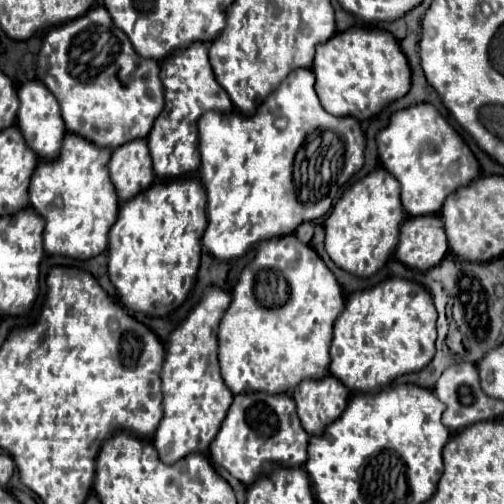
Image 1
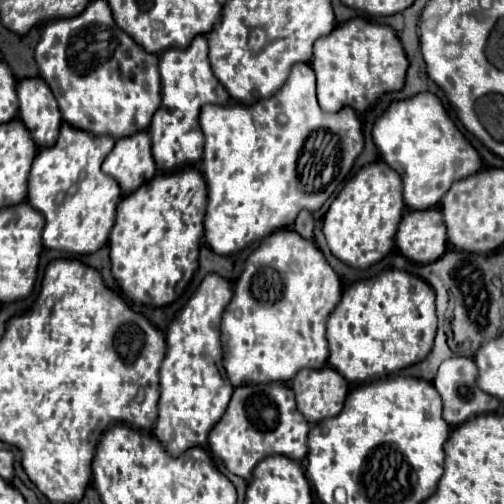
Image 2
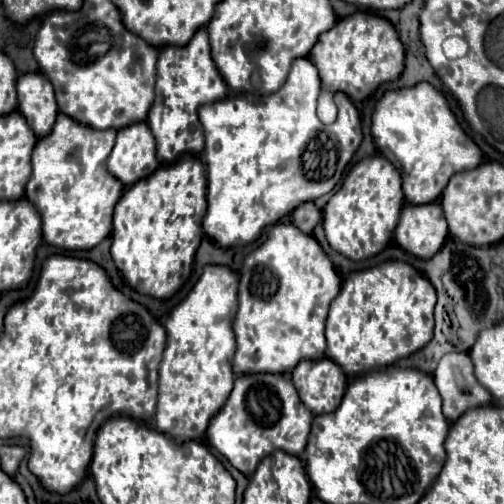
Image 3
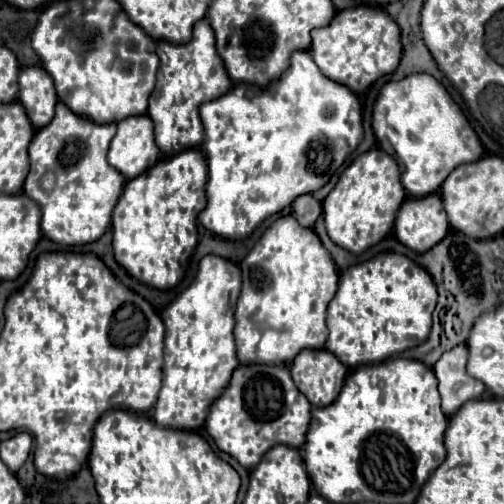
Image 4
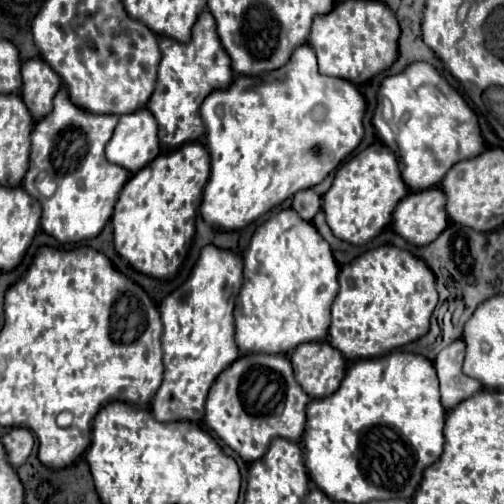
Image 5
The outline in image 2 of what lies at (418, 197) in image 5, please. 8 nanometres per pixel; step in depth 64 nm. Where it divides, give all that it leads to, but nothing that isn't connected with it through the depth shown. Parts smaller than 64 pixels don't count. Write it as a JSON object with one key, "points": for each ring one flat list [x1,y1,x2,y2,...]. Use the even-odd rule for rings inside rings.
{"points":[[428,208,424,212,408,210,402,216,402,222,396,232,396,246,406,258,420,262,420,264,428,264,432,260,438,260,446,252,446,224,444,224,442,212,438,208]]}

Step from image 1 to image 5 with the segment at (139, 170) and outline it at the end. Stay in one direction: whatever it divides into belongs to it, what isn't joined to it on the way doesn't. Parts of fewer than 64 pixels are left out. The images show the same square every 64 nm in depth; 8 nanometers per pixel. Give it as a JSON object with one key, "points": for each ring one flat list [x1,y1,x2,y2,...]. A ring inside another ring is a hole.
{"points":[[138,108,136,112,120,116,114,136,106,144,108,162,124,166,134,174,158,154,160,140,152,112,148,112,148,108]]}

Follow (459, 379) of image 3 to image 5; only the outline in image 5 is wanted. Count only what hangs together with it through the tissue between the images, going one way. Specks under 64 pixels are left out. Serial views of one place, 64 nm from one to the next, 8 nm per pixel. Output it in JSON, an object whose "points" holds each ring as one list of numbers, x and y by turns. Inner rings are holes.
{"points":[[454,340,434,360,438,378,440,378,440,394,442,394,442,406,446,410,454,408,458,402,470,398,474,392,482,388,482,384,474,378,464,376,462,372,462,360,464,360,466,344,464,340]]}

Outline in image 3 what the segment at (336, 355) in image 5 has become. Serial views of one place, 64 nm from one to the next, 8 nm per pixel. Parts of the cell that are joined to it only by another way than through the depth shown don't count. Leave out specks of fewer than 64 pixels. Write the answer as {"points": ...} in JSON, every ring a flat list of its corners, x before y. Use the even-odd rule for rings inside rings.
{"points":[[330,358,300,360,292,370,292,382,312,414,324,414,338,408,348,376]]}

